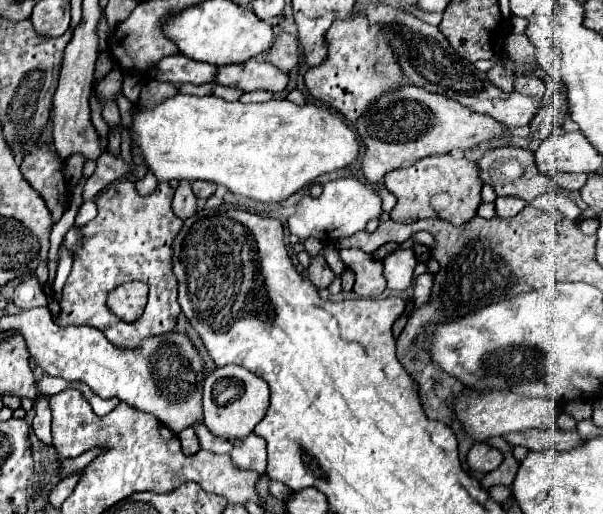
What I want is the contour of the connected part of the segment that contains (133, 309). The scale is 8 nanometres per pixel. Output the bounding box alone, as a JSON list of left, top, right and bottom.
[107,282,149,322]

